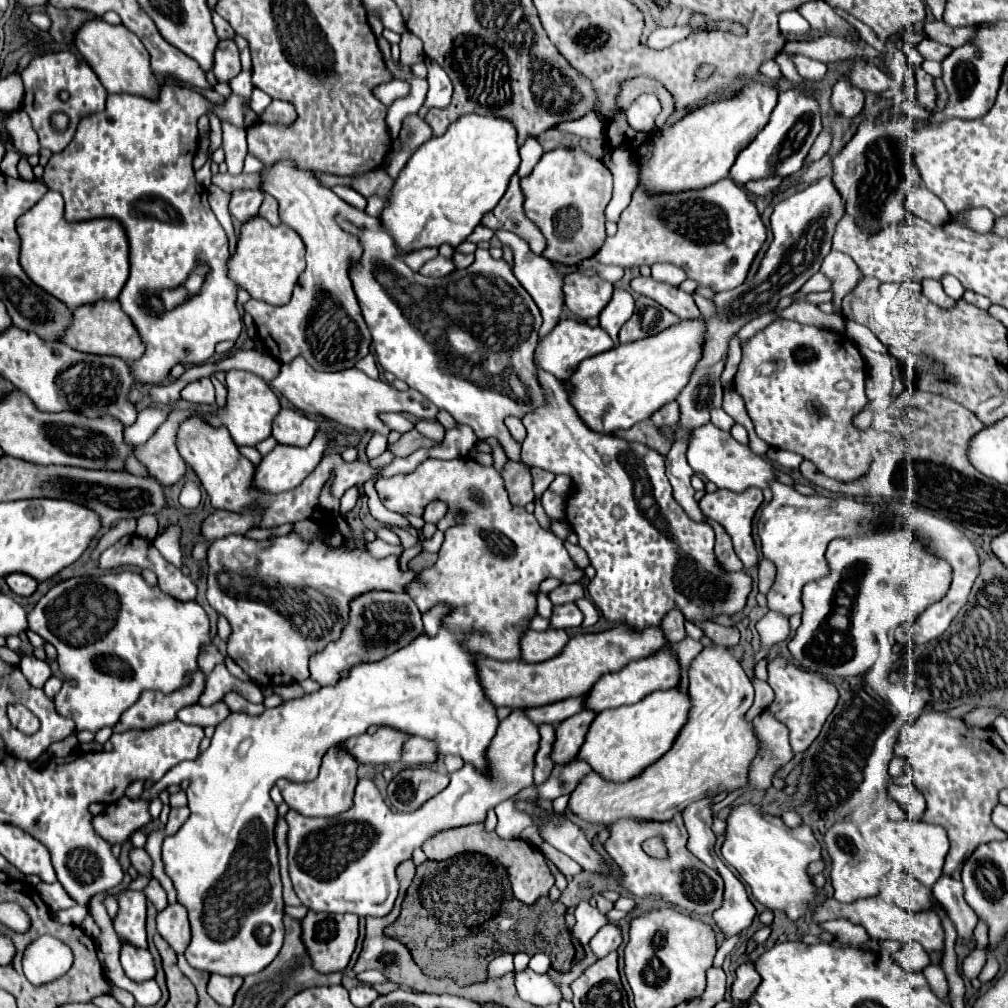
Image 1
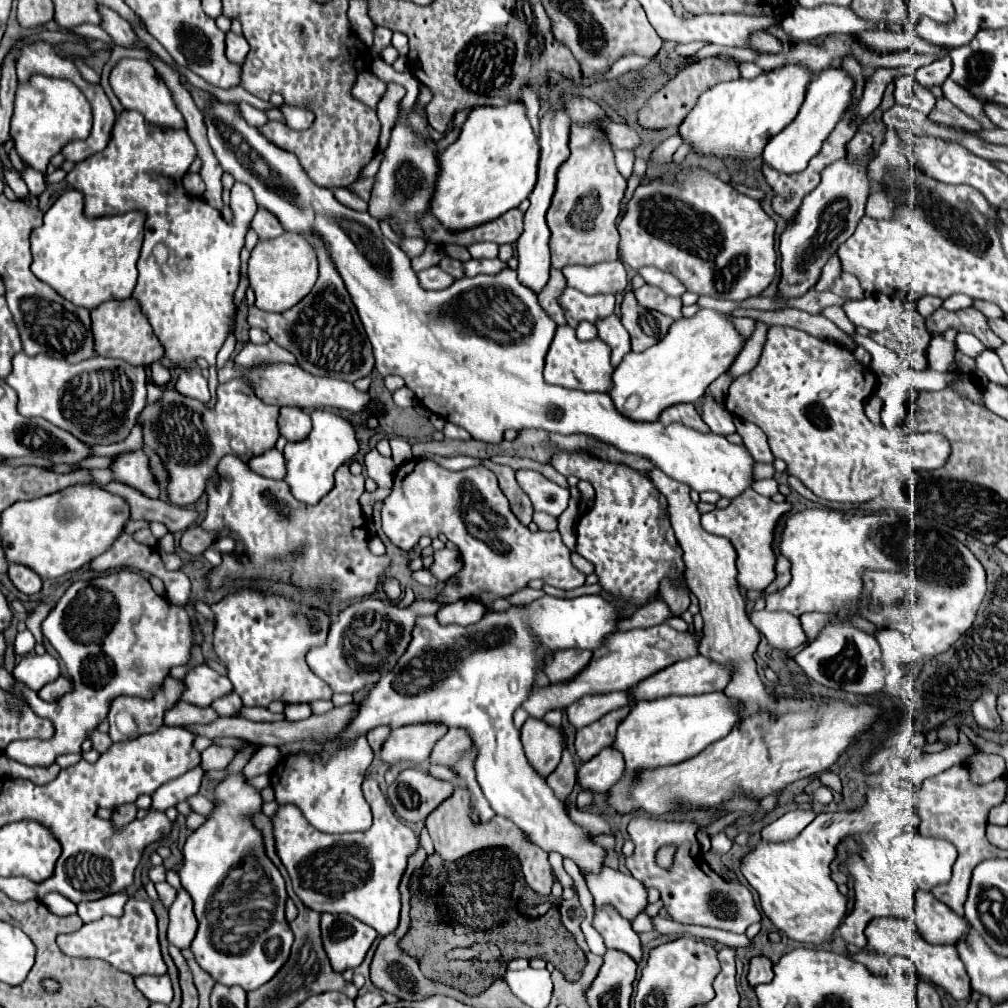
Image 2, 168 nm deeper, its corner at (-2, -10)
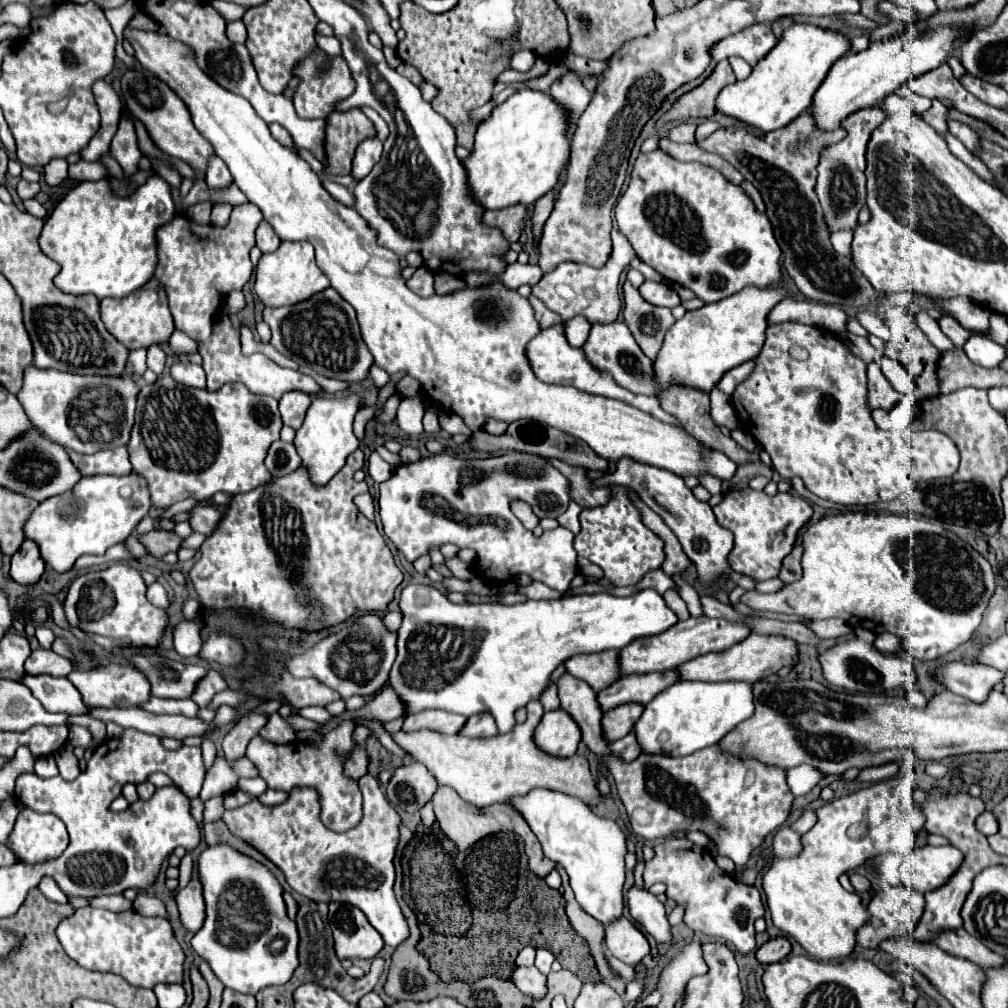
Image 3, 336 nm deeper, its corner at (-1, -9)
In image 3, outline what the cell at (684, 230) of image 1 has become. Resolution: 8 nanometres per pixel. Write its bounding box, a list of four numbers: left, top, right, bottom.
[615,149,781,303]

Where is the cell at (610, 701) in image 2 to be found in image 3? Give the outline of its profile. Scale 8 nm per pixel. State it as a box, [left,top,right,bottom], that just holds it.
[597,669,679,711]

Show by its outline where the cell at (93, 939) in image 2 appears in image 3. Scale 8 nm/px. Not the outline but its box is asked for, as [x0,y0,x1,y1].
[55,907,185,989]

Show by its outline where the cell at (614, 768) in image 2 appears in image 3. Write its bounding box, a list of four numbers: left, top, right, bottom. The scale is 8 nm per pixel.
[611,731,641,761]

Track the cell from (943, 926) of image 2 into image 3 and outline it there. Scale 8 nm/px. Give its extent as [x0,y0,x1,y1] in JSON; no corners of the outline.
[935,929,1007,969]

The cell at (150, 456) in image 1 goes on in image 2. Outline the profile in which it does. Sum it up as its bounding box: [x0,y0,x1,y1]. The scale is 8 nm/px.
[112,450,162,498]

